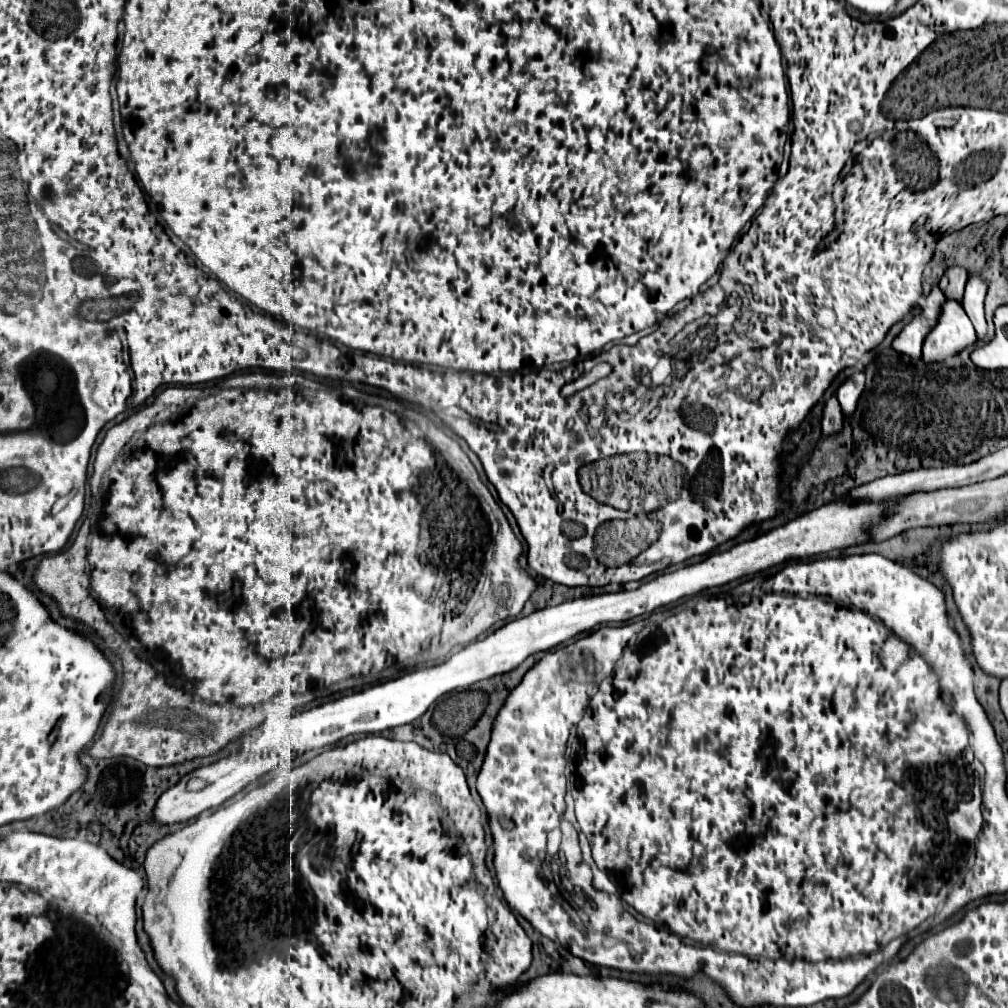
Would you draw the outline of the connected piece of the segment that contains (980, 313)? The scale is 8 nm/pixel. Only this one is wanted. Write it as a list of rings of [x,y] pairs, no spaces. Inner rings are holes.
[[[972,275],[966,285],[962,307],[966,315],[970,315],[970,321],[974,323],[978,339],[984,339],[988,331],[986,319],[984,319],[984,295],[986,295],[986,281],[982,281],[980,275]]]

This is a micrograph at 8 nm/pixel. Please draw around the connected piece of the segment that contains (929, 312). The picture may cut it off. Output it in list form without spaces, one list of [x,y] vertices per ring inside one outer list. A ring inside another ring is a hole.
[[[934,287],[926,299],[926,307],[922,309],[922,313],[916,315],[902,329],[902,333],[894,339],[894,343],[892,343],[894,351],[898,351],[900,355],[906,355],[906,357],[912,357],[912,359],[920,359],[924,339],[926,339],[930,327],[934,327],[934,323],[938,323],[938,307],[942,307],[942,299],[946,299],[944,293],[940,291],[940,287]]]

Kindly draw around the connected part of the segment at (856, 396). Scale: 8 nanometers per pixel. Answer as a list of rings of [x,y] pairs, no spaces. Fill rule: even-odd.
[[[856,373],[856,375],[848,377],[840,385],[836,397],[840,401],[840,407],[842,407],[844,415],[854,415],[854,407],[858,405],[862,391],[864,391],[864,375],[862,373]]]

